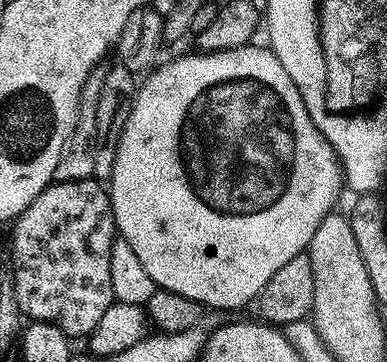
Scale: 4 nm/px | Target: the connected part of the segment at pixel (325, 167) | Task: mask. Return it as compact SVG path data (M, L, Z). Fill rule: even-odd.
M252 42L244 44L242 48L220 52L199 50L196 51L196 56L179 56L168 64L160 63L146 77L148 80L138 85L128 121L120 130L116 161L113 162L109 177L109 195L118 235L137 254L138 261L145 266L146 273L153 278L157 288L193 298L193 302L203 305L207 310L243 308L250 300L252 303L265 282L269 282L269 278L273 278L273 274L277 274L277 270L281 270L289 258L308 251L313 234L317 234L317 228L324 218L332 215L334 208L331 207L339 196L339 187L342 189L345 184L338 153L323 137L321 130L317 130L313 118L309 118L309 110L305 110L305 102L301 102L301 94L297 86L293 86L293 78L289 78L288 71L281 64L281 58L277 58L270 47L258 48L257 45L258 43Z

